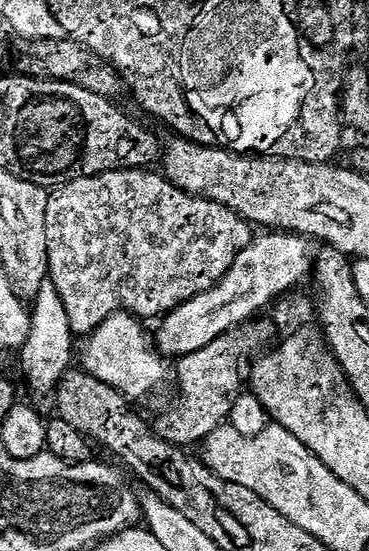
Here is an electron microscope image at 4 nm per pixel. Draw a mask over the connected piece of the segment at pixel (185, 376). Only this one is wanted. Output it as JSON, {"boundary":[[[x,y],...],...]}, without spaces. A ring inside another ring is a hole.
{"boundary":[[[295,295],[280,299],[276,303],[272,309],[273,320],[257,318],[229,329],[209,346],[176,361],[177,376],[181,379],[181,397],[157,421],[152,421],[151,427],[159,438],[178,446],[200,445],[220,424],[228,421],[235,400],[239,399],[246,387],[247,369],[254,357],[264,353],[274,343],[273,331],[281,332],[280,334],[300,332],[310,325],[308,323],[312,316],[314,319],[314,301],[312,304],[307,297]]]}

